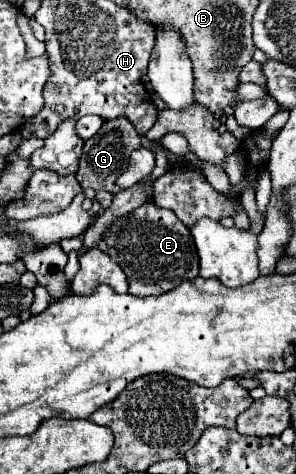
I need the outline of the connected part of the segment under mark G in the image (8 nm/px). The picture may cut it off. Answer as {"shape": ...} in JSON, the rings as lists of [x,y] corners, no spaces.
{"shape":[[[111,119],[105,121],[103,127],[95,137],[85,141],[83,155],[81,155],[81,167],[77,171],[77,181],[83,189],[105,189],[109,193],[115,193],[115,181],[125,171],[125,165],[129,163],[129,157],[133,151],[141,147],[141,135],[135,131],[135,127],[125,119]]]}

